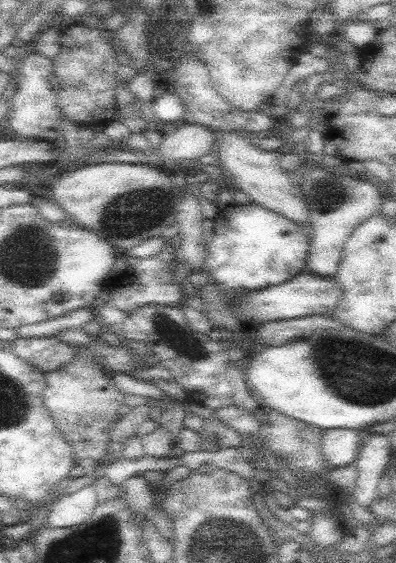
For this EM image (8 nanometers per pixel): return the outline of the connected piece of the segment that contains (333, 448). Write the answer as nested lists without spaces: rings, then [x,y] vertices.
[[[325,430],[321,441],[325,463],[331,470],[355,461],[364,444],[359,430]]]

